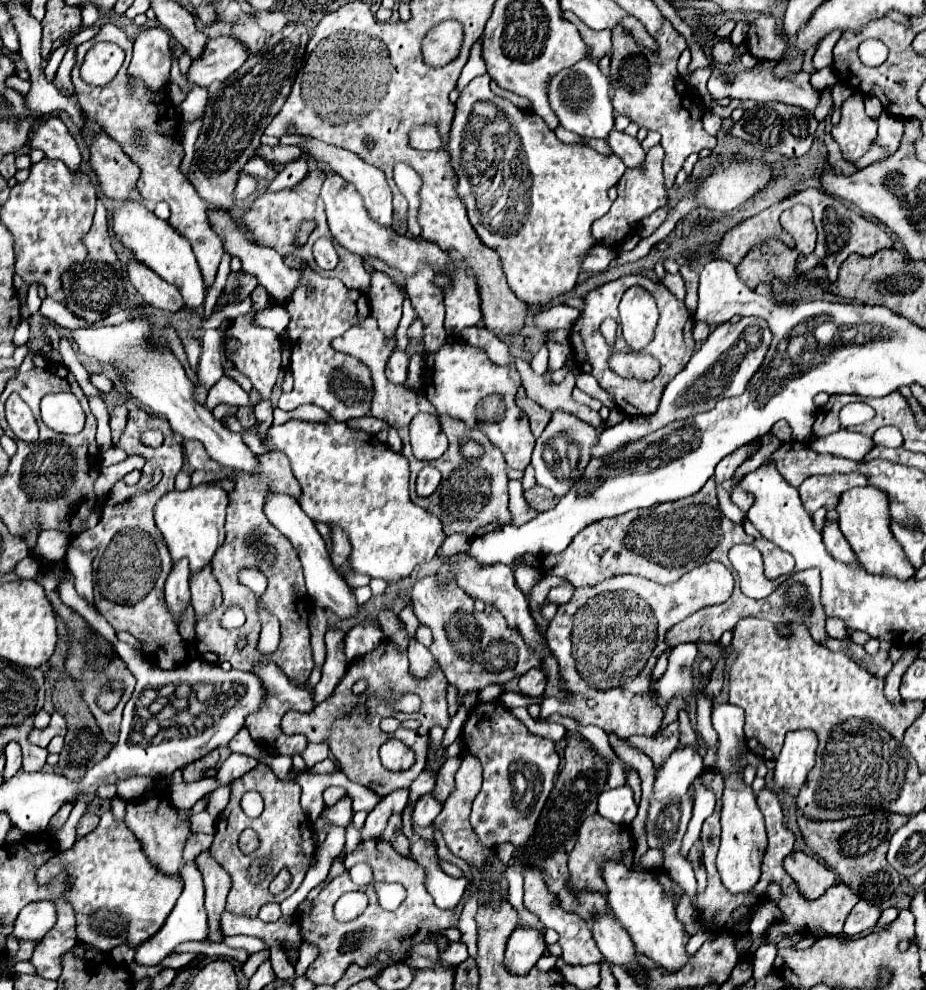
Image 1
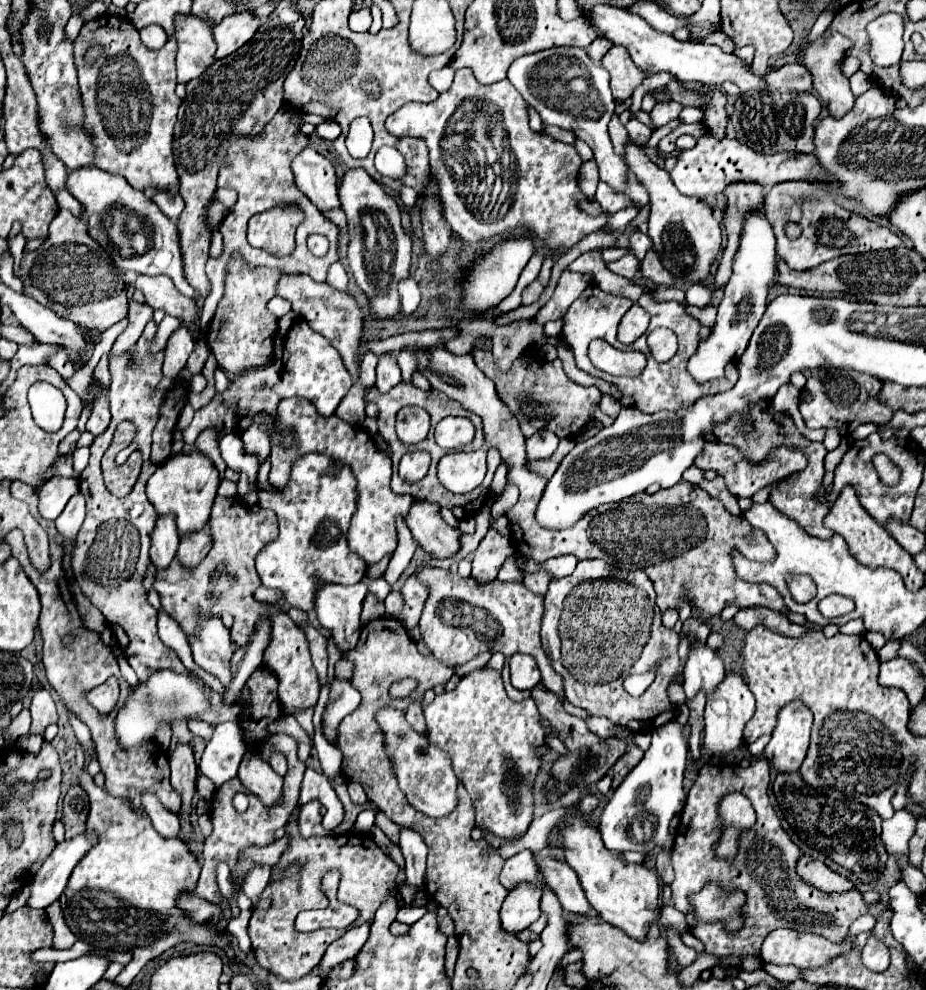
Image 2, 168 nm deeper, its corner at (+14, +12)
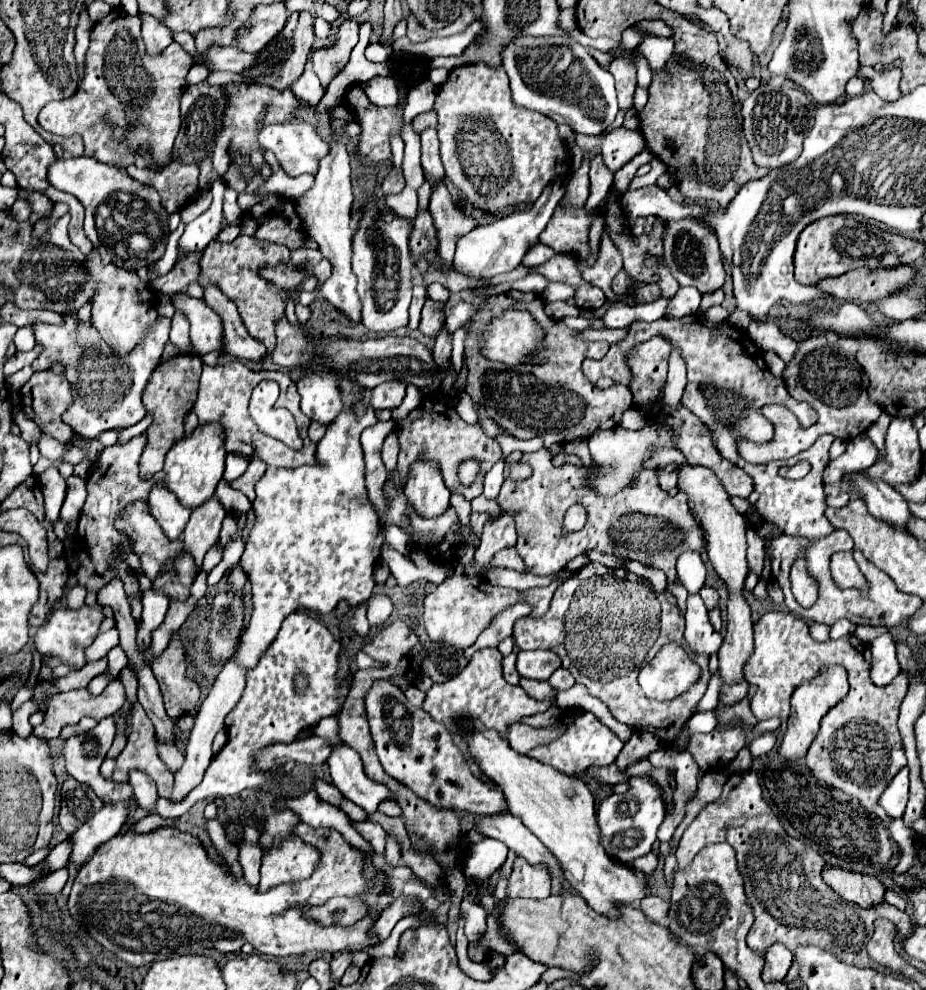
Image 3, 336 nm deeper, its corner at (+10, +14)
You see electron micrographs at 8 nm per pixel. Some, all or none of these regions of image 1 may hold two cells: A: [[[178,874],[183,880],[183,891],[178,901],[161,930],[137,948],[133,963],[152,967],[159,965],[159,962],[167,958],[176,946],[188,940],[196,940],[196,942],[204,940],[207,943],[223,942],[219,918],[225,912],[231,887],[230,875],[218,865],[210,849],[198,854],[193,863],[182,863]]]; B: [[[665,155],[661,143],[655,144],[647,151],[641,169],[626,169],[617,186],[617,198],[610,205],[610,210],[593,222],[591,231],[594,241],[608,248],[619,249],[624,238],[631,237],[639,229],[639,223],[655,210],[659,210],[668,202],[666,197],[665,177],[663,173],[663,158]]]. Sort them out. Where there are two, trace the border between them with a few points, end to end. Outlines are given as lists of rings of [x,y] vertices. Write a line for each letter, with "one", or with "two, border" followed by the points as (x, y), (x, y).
A: two, border (193, 862), (199, 872), (203, 885), (204, 908), (208, 923), (208, 934), (205, 940)
B: one

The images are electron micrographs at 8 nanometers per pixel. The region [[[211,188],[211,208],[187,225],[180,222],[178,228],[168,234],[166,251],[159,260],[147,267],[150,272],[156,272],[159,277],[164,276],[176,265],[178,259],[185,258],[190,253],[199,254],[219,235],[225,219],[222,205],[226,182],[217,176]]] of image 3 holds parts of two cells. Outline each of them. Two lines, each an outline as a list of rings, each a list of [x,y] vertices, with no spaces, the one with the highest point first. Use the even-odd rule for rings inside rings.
[[[217,176],[211,188],[213,197],[211,208],[186,225],[186,230],[178,242],[178,259],[185,258],[190,253],[199,254],[214,241],[216,235],[219,235],[225,219],[222,205],[224,191],[227,189],[226,182]]]
[[[180,222],[178,228],[176,228],[174,232],[168,234],[168,237],[166,237],[166,251],[159,260],[154,261],[147,267],[150,272],[156,272],[159,277],[164,276],[174,267],[174,265],[176,265],[178,260],[178,242],[182,237],[182,234],[184,234],[184,230],[186,230],[185,227],[186,224]]]

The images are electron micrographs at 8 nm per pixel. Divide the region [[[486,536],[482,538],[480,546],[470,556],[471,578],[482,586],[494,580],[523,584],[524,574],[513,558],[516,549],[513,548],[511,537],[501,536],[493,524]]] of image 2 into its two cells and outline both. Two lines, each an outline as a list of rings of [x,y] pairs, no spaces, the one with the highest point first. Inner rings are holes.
[[[490,524],[489,527],[490,529],[482,538],[480,546],[470,556],[472,563],[471,578],[479,586],[497,580],[500,567],[503,566],[506,558],[516,553],[511,537],[501,536],[493,524]]]
[[[509,556],[504,561],[503,566],[500,567],[498,579],[500,581],[523,584],[524,574],[525,572],[521,572],[519,566],[517,565],[516,559],[513,558],[513,556]]]

